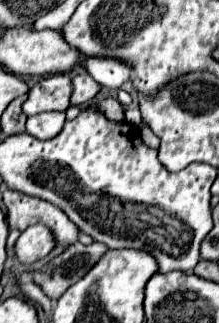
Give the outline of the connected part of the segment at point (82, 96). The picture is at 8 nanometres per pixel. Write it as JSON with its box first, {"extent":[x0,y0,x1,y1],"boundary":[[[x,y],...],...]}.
{"extent":[71,75,101,105],"boundary":[[[75,75],[71,79],[71,87],[73,87],[71,105],[85,105],[85,103],[89,103],[97,95],[97,91],[101,89],[99,83],[91,75]]]}

